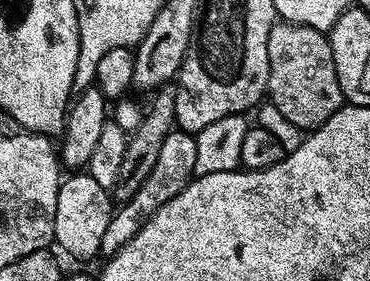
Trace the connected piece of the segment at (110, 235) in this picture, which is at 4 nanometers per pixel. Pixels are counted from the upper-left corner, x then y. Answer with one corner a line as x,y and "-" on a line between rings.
180,130
171,131
167,134
167,138
163,138
163,146
159,146
159,158
155,158
155,166
152,167
151,174
147,174
143,186
139,186
139,190
135,190
133,197
124,201
110,218
100,248
102,257
111,257
120,248
127,246
127,242
131,242
131,238
139,234
141,225
146,220
150,220
163,205
171,202
171,198
178,196
190,180
194,179
196,142
194,133

